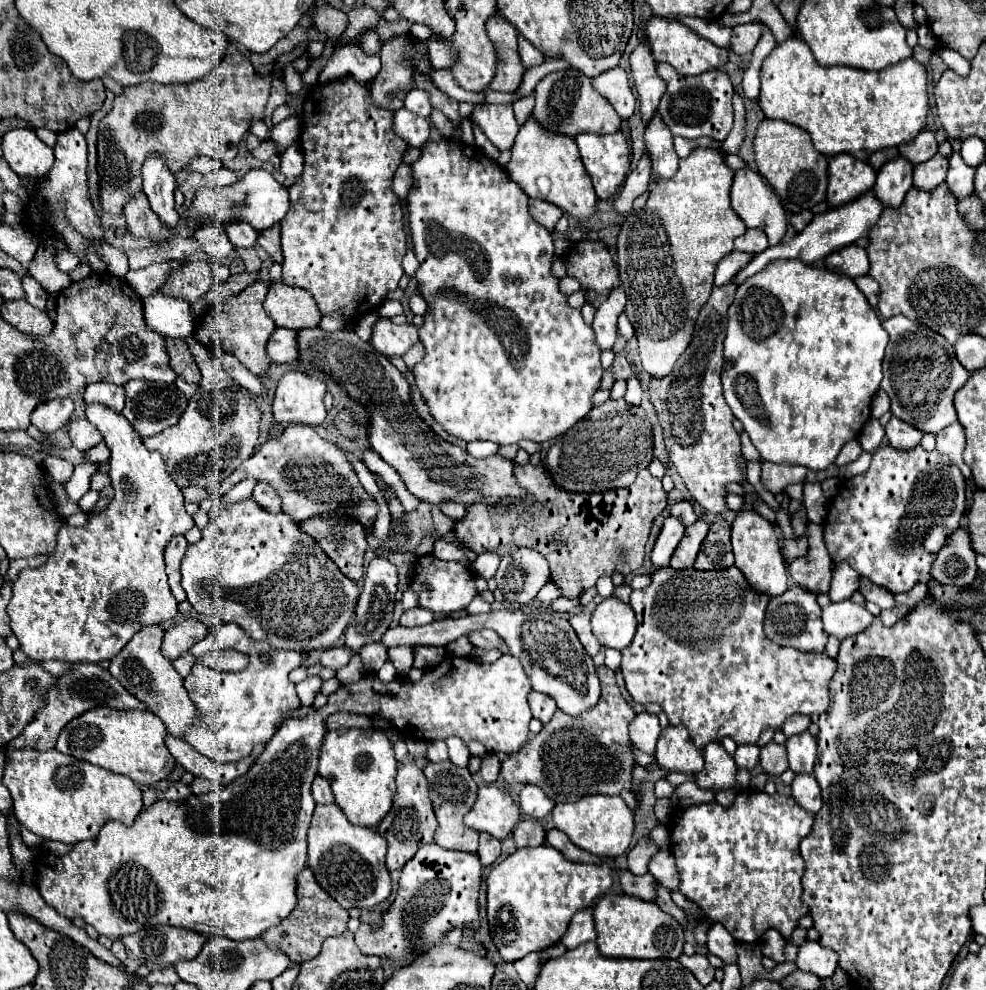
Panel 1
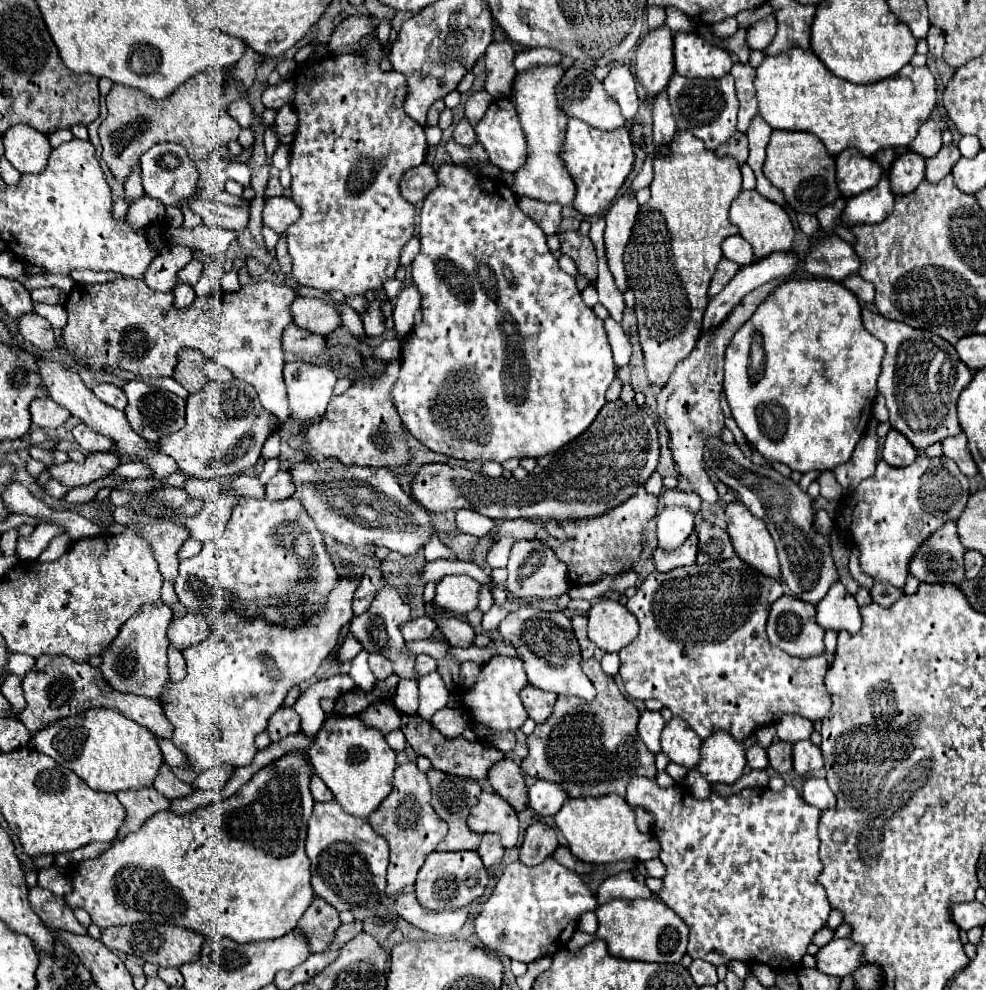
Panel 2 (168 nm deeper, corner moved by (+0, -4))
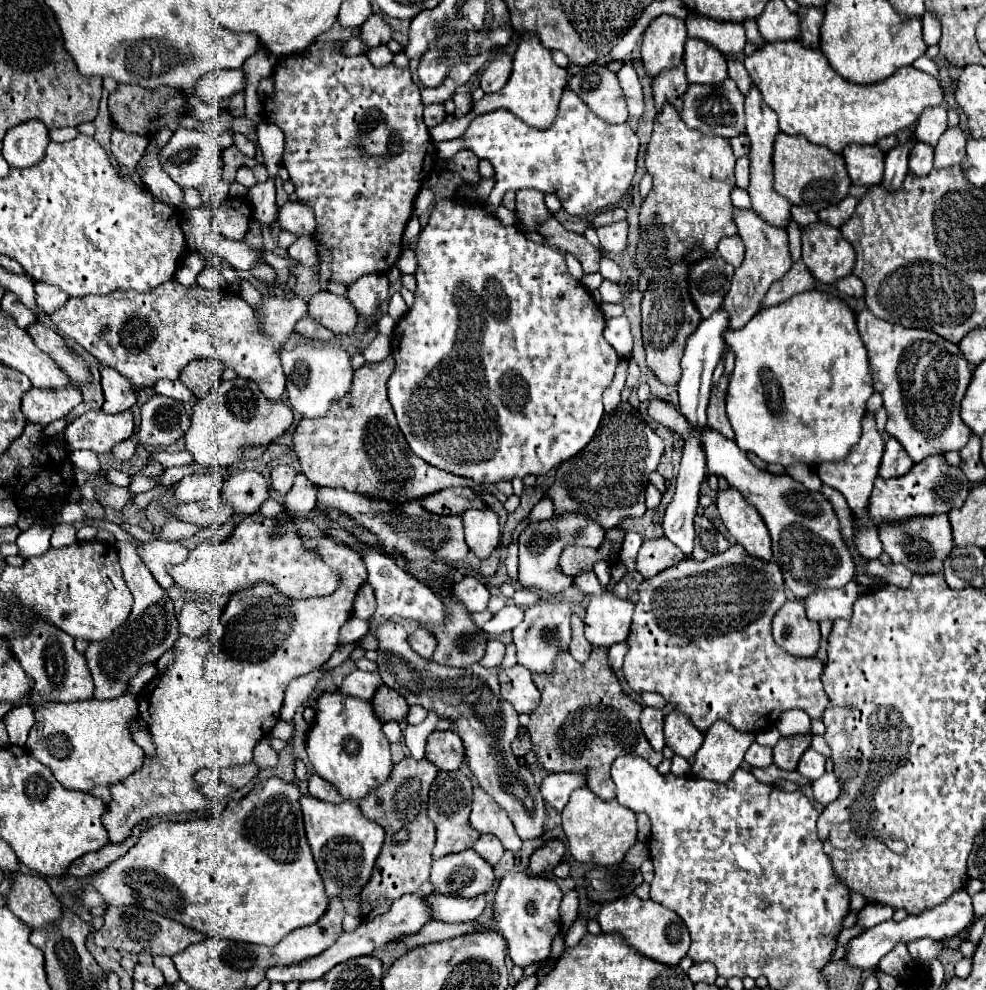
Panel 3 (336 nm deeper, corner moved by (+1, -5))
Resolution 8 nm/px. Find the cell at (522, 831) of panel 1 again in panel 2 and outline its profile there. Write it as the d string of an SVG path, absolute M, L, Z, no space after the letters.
M533 823L525 833L519 861L525 865L537 865L545 861L545 857L551 857L557 847L559 841L555 829L547 823Z

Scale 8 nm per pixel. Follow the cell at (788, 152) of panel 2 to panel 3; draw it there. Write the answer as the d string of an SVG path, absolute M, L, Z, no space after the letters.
M780 132L774 142L772 164L774 164L774 190L786 200L790 200L794 206L812 208L814 212L820 212L828 206L838 204L848 196L850 178L846 174L842 154L834 154L824 146L812 144L804 136L790 136Z

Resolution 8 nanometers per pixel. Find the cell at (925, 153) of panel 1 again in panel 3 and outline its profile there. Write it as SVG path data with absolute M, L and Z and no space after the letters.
M936 106L932 110L924 110L920 122L914 128L914 138L928 146L936 146L938 138L946 132L946 110Z

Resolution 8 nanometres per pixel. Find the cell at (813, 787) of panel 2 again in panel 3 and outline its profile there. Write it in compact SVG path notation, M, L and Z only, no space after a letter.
M830 772L830 774L824 774L822 778L814 780L812 782L812 794L814 794L814 800L822 806L828 806L830 802L834 802L840 794L840 784L838 784L836 776Z

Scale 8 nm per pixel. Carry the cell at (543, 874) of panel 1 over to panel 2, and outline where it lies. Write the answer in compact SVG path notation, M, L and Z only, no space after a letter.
M547 857L543 863L535 867L527 867L521 861L515 861L503 869L493 893L483 903L481 913L475 917L475 933L487 949L505 955L511 961L531 963L535 959L561 951L575 933L581 913L595 911L595 907L597 907L597 899L589 891L589 887L581 881L581 877L559 865L553 857Z

